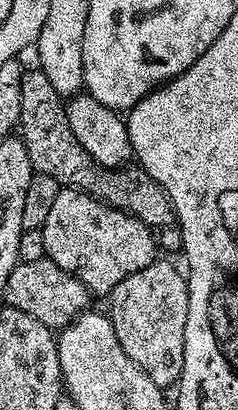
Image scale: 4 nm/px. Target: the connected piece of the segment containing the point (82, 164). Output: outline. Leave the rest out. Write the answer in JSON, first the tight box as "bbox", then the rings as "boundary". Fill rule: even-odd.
{"bbox":[18,69,174,227],"boundary":[[[25,69],[21,73],[18,119],[18,137],[24,141],[33,171],[50,176],[59,182],[61,187],[81,190],[92,198],[108,203],[115,210],[124,210],[128,214],[133,214],[148,226],[171,227],[174,215],[164,189],[145,170],[140,169],[139,165],[132,164],[127,168],[97,166],[96,161],[86,152],[86,148],[82,148],[78,140],[74,140],[74,132],[70,132],[70,124],[66,120],[62,96],[52,87],[43,69],[35,69]]]}

